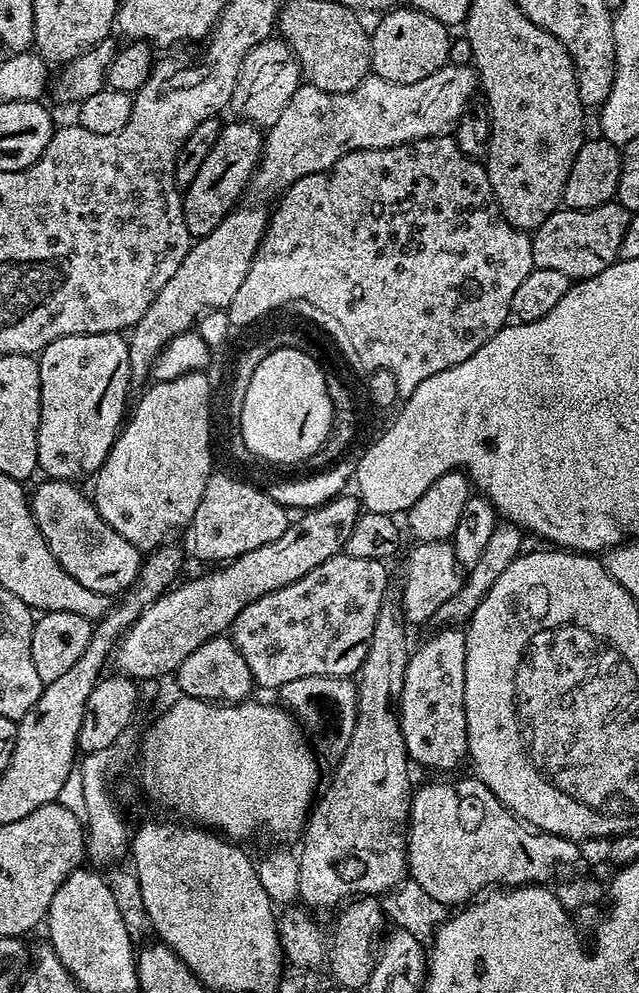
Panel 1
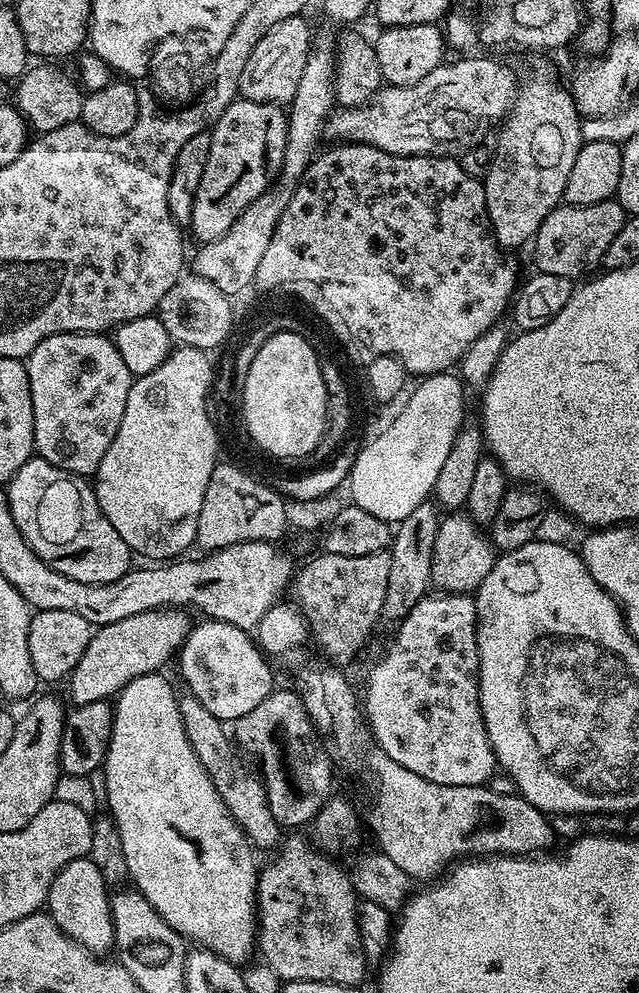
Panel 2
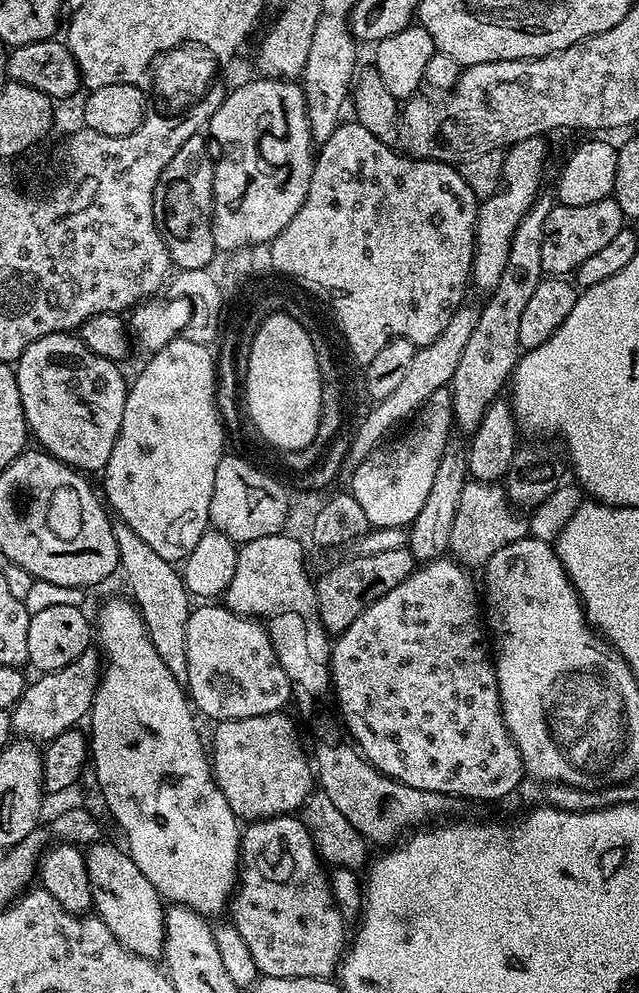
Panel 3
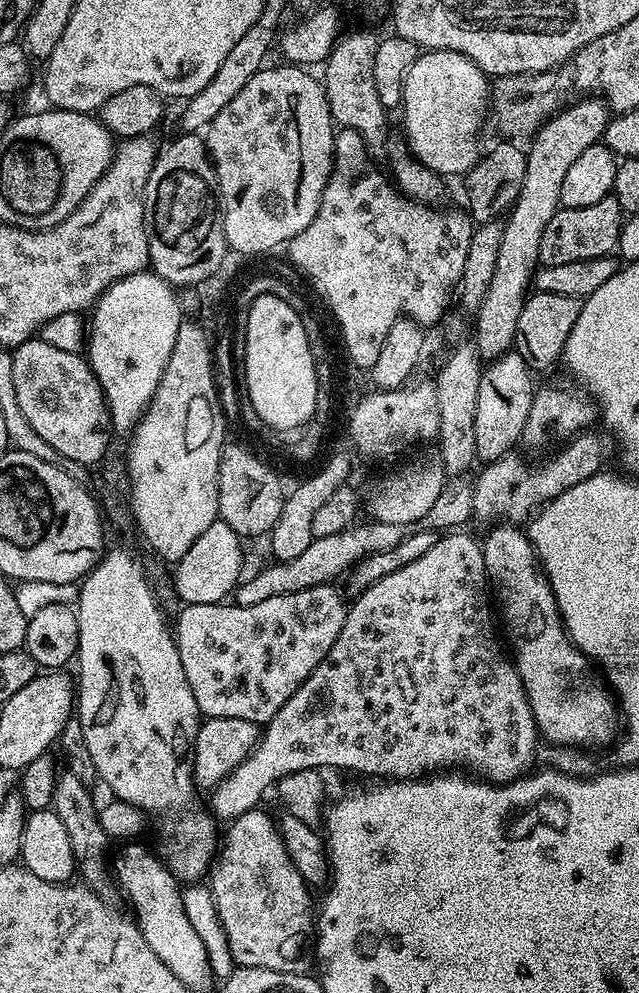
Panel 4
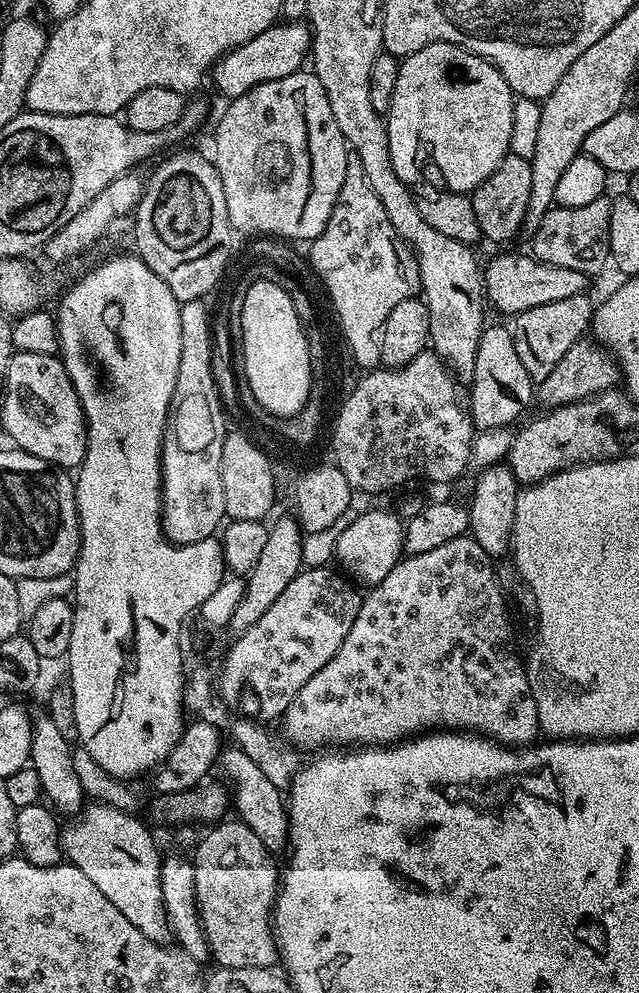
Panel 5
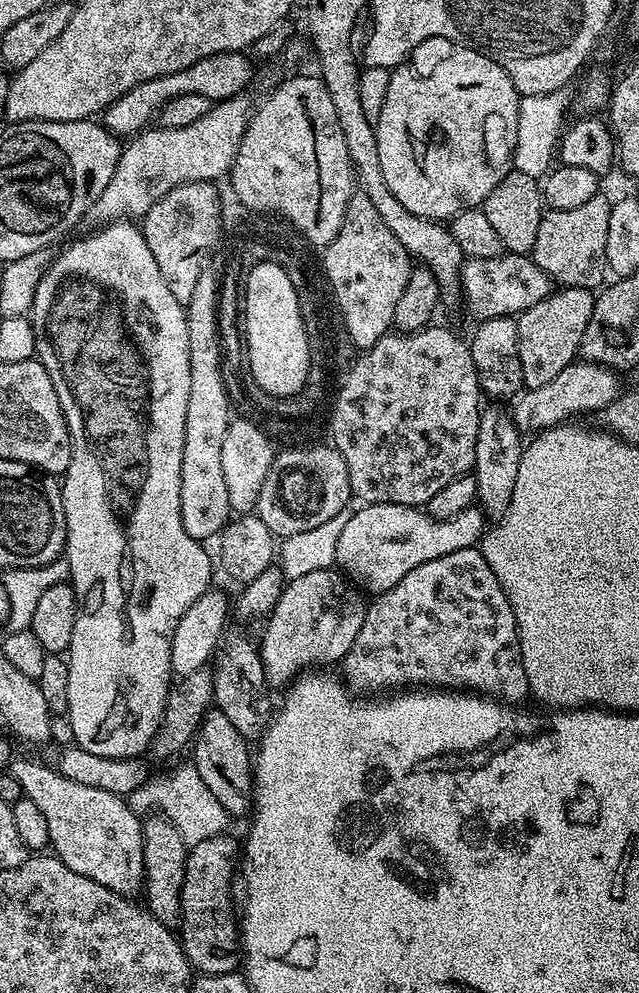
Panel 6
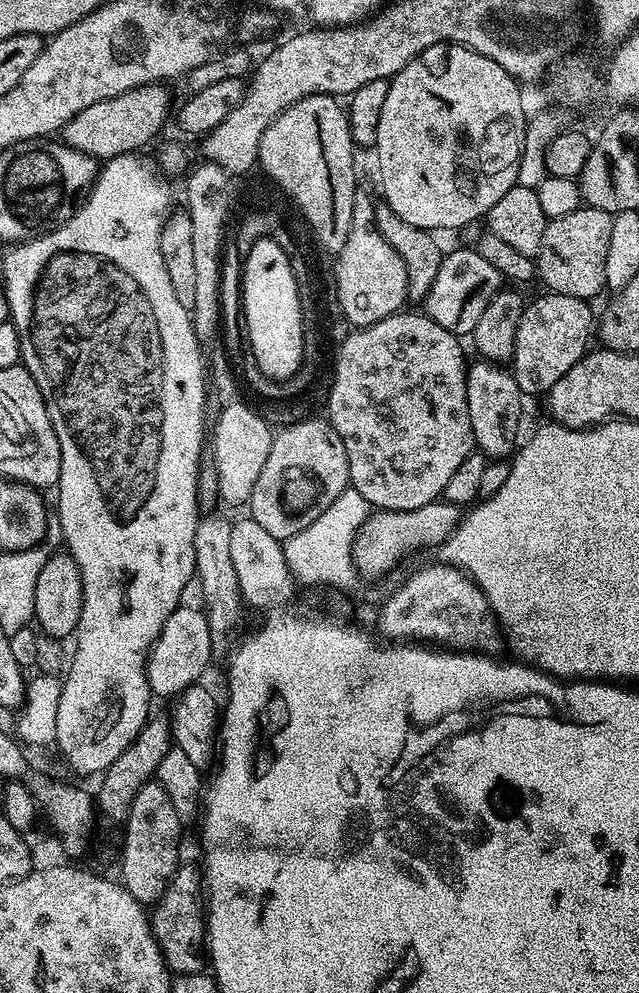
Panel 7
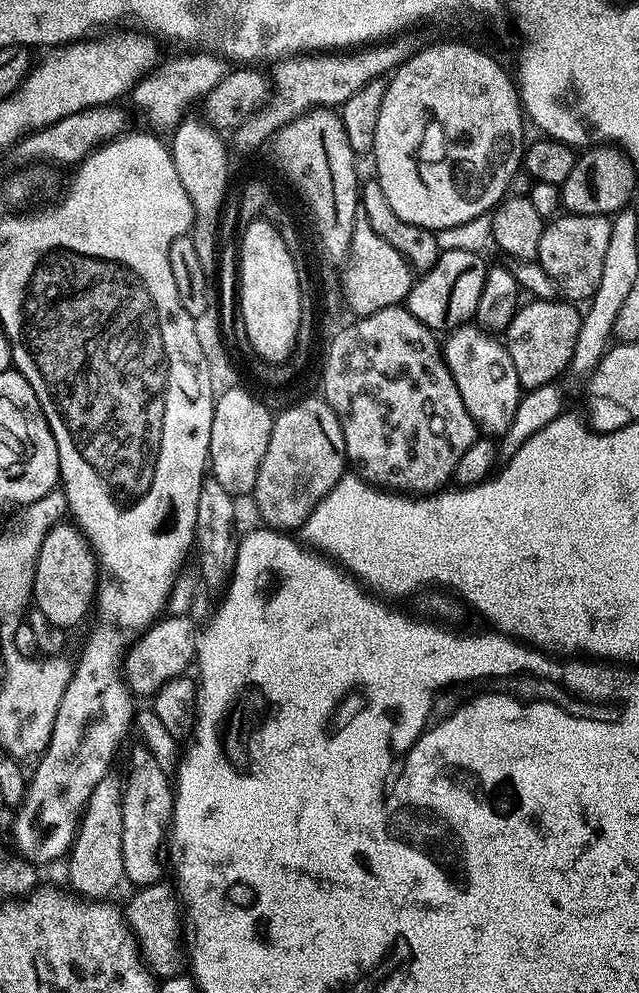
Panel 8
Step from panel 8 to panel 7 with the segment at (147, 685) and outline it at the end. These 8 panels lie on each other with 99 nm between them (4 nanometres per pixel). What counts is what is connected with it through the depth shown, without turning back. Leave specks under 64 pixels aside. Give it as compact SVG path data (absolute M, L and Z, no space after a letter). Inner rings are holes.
M182 604L170 614L166 625L159 632L159 637L149 649L148 661L145 664L148 686L153 695L176 696L197 683L209 662L213 659L210 630L206 613L199 607Z

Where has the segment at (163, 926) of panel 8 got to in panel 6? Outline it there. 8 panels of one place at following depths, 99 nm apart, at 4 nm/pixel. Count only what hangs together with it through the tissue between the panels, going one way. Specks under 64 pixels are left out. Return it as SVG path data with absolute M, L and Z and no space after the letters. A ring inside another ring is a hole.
M229 834L206 838L189 847L180 895L178 939L189 964L205 976L221 976L241 967L238 912L232 908L232 871L238 868L238 840Z

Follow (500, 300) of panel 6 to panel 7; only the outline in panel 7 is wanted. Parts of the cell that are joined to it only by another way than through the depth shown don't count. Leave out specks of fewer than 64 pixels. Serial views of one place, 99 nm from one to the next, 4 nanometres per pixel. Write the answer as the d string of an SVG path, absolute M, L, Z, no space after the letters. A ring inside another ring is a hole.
M475 247L456 248L445 255L442 266L438 266L438 274L434 278L434 286L430 286L430 294L422 302L423 311L442 330L450 330L456 336L467 337L474 330L478 318L486 306L490 306L490 298L502 290L502 277L486 258Z

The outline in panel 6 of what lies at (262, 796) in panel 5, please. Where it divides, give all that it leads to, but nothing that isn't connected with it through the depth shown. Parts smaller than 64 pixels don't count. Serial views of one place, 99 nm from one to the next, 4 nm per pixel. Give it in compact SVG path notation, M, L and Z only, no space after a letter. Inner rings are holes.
M209 710L204 715L190 745L190 763L232 818L247 817L254 807L254 756L250 748L248 752L248 746L249 741L217 710Z

